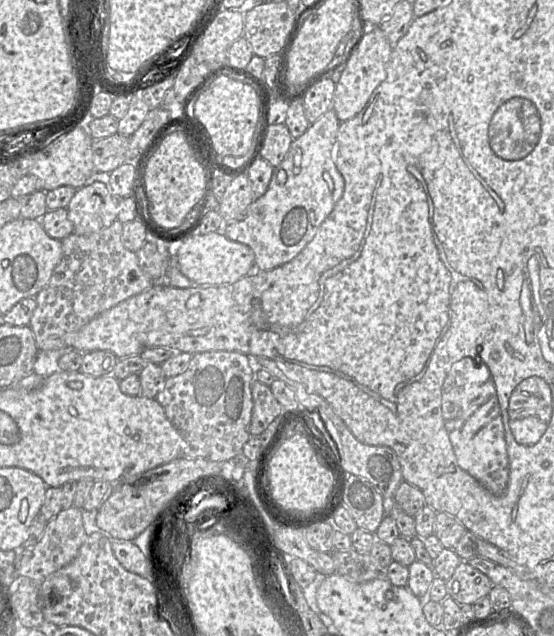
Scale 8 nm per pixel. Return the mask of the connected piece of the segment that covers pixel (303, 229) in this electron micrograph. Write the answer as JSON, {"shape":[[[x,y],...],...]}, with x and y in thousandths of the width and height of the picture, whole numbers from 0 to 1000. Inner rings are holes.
{"shape":[[[597,170],[551,209],[531,219],[513,252],[487,283],[480,303],[460,313],[430,346],[406,351],[403,368],[448,387],[460,403],[460,426],[486,426],[529,409],[601,332],[621,302],[621,281],[605,258],[606,215],[614,190]],[[504,267],[516,270],[513,289],[502,289]]]}

